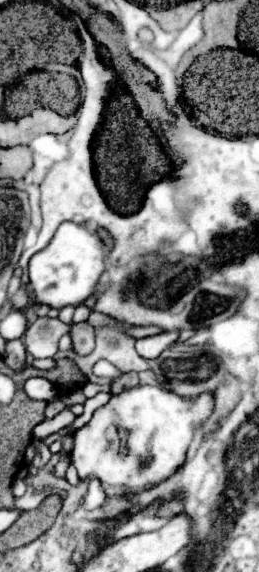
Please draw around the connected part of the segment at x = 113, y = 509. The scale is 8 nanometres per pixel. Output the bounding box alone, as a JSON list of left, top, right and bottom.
[103,497,132,518]

